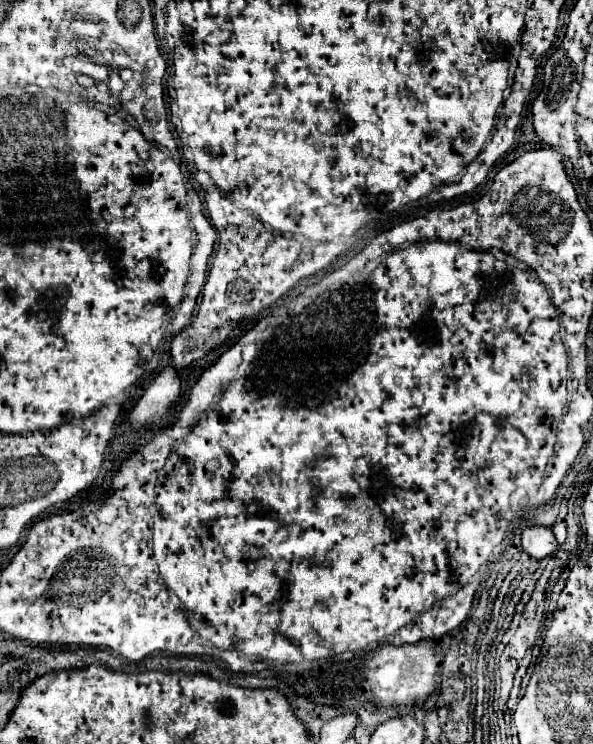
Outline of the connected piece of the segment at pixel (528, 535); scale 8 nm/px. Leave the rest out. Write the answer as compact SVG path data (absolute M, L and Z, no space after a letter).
M530 526L522 532L522 548L536 560L546 558L556 550L556 536L548 526Z

